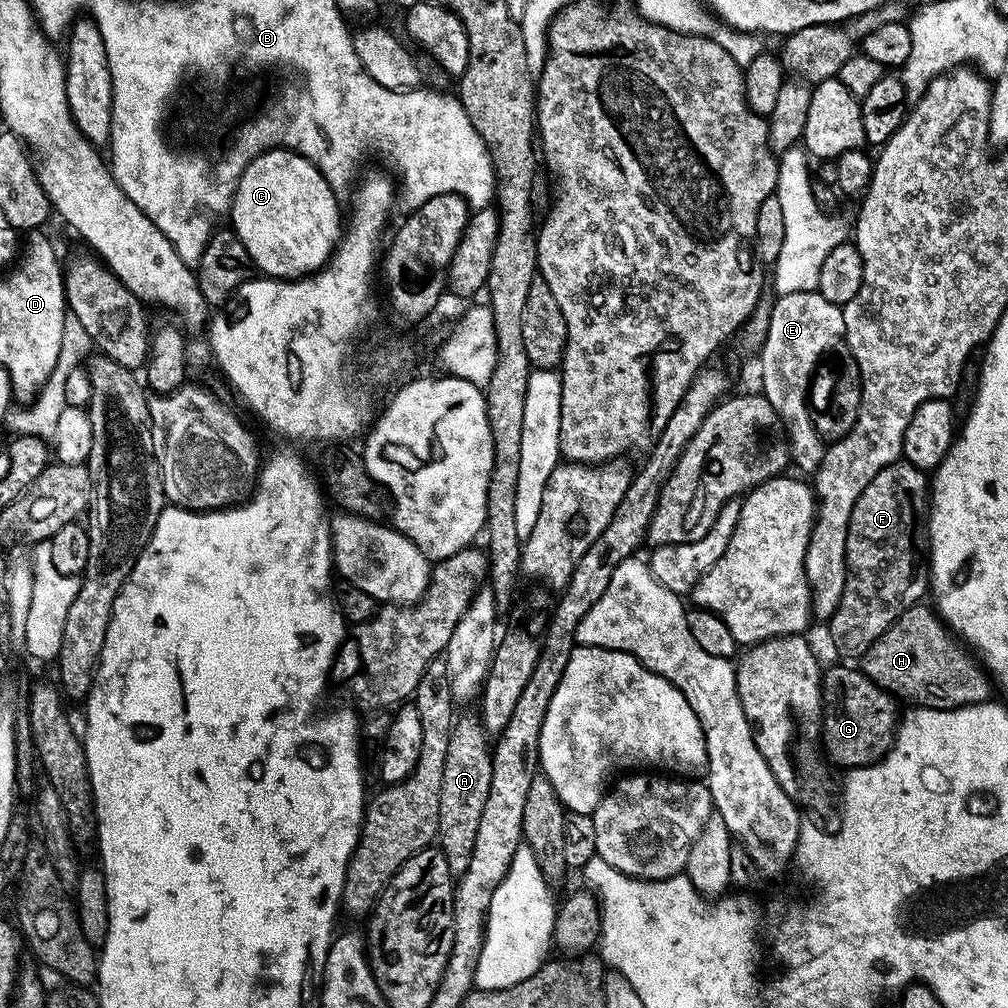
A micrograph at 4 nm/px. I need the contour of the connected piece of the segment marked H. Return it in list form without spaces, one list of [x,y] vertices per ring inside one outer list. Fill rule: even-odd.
[[[917,602],[909,606],[864,651],[862,670],[879,688],[896,697],[897,701],[912,700],[908,702],[918,708],[965,708],[968,704],[982,704],[993,699],[992,688],[994,692],[994,681],[986,671],[983,663],[957,639],[952,629],[936,615],[929,605],[928,608],[924,605],[924,602]]]

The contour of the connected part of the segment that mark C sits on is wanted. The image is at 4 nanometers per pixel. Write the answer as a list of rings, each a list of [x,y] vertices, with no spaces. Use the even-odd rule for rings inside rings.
[[[273,146],[266,152],[255,156],[253,160],[248,161],[248,165],[244,167],[240,174],[240,179],[236,182],[236,190],[232,193],[232,207],[230,209],[230,217],[232,216],[232,224],[230,224],[231,231],[235,232],[237,238],[242,242],[242,246],[246,246],[246,254],[250,254],[253,265],[257,269],[260,268],[265,277],[275,278],[278,280],[299,280],[301,276],[310,276],[314,272],[320,271],[328,260],[331,258],[333,252],[336,250],[336,245],[342,239],[342,224],[340,228],[340,204],[336,201],[338,196],[337,189],[331,188],[326,182],[326,178],[315,168],[310,161],[302,154],[298,154],[291,148],[283,146]]]

